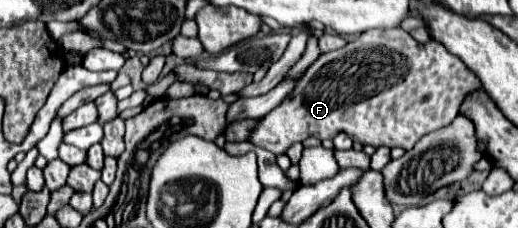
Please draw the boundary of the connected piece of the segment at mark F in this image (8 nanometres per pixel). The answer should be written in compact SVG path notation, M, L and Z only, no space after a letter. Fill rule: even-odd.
M404 29L364 31L346 47L322 53L296 81L294 91L286 95L286 99L278 107L274 107L274 111L256 121L256 127L250 131L248 141L278 155L286 153L290 145L302 143L308 137L334 139L338 133L346 133L348 137L352 137L352 141L360 141L364 145L412 149L414 143L426 133L450 125L458 115L462 99L476 89L482 89L476 75L462 63L462 59L448 53L444 45L436 41L420 45Z

